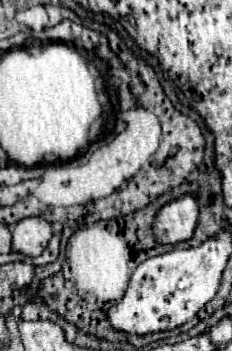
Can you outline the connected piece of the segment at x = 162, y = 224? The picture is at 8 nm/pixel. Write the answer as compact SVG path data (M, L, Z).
M185 194L181 198L175 198L173 202L167 202L157 212L157 222L153 222L153 234L157 234L157 242L165 244L187 242L193 236L197 218L197 198L193 198L193 194Z

